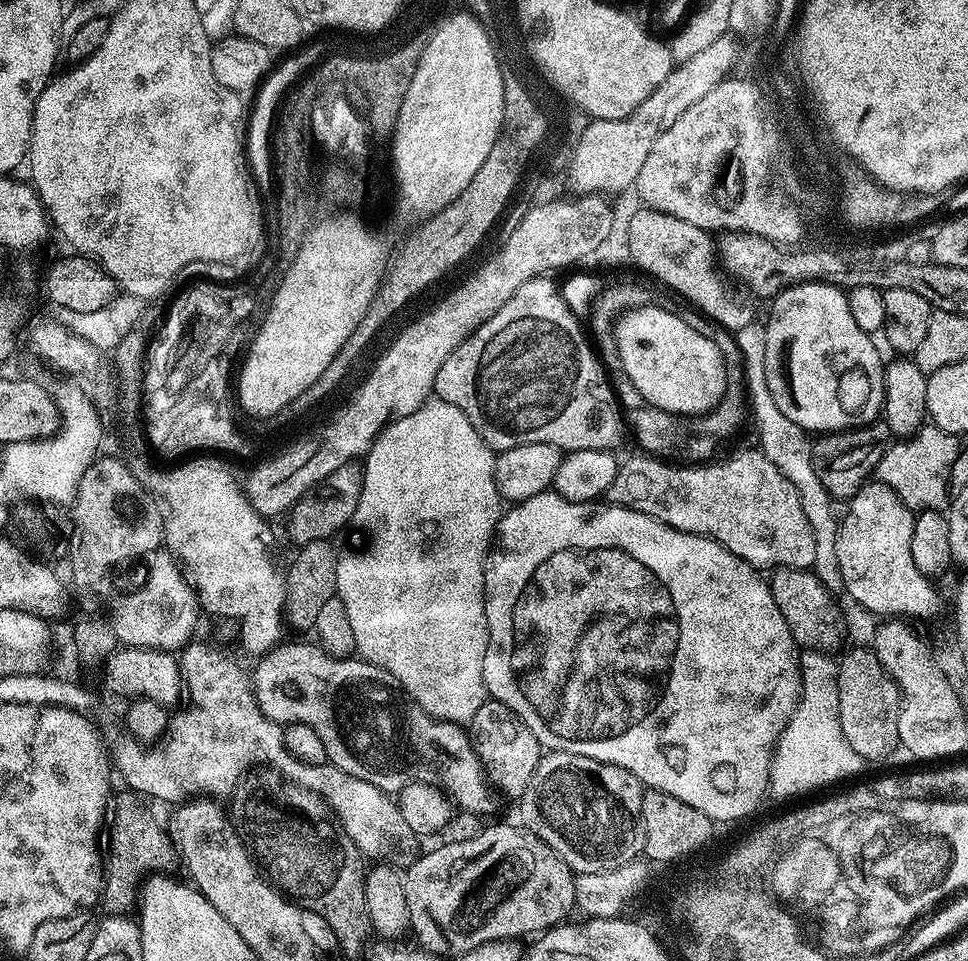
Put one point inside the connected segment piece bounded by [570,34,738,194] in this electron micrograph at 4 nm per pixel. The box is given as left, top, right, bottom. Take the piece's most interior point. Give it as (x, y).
(611, 153)

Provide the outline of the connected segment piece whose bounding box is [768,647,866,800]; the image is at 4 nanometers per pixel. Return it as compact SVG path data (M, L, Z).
M805 647L800 652L800 701L786 726L782 730L780 740L776 743L776 751L772 753L772 765L768 775L768 792L780 800L788 800L791 796L800 796L803 792L812 792L815 788L824 788L827 784L836 784L847 776L856 776L866 762L855 752L850 742L846 742L846 734L842 734L840 715L838 714L838 670L839 663L827 656L827 651Z

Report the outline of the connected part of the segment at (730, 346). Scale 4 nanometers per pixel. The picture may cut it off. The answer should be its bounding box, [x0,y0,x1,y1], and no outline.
[626,332,746,466]

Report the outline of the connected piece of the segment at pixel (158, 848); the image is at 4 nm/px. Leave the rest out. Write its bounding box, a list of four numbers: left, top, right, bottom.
[102,792,174,914]

